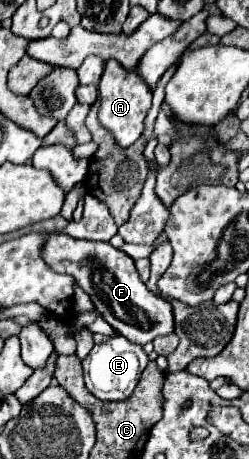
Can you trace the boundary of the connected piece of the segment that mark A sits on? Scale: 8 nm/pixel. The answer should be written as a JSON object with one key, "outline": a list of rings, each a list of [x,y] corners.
{"outline":[[[110,59],[106,61],[106,69],[102,73],[102,79],[98,83],[100,93],[100,109],[98,109],[98,121],[112,131],[116,141],[122,147],[130,147],[144,131],[144,117],[152,107],[152,95],[148,91],[148,85],[142,81],[142,77],[134,71],[126,71],[118,61]]]}

